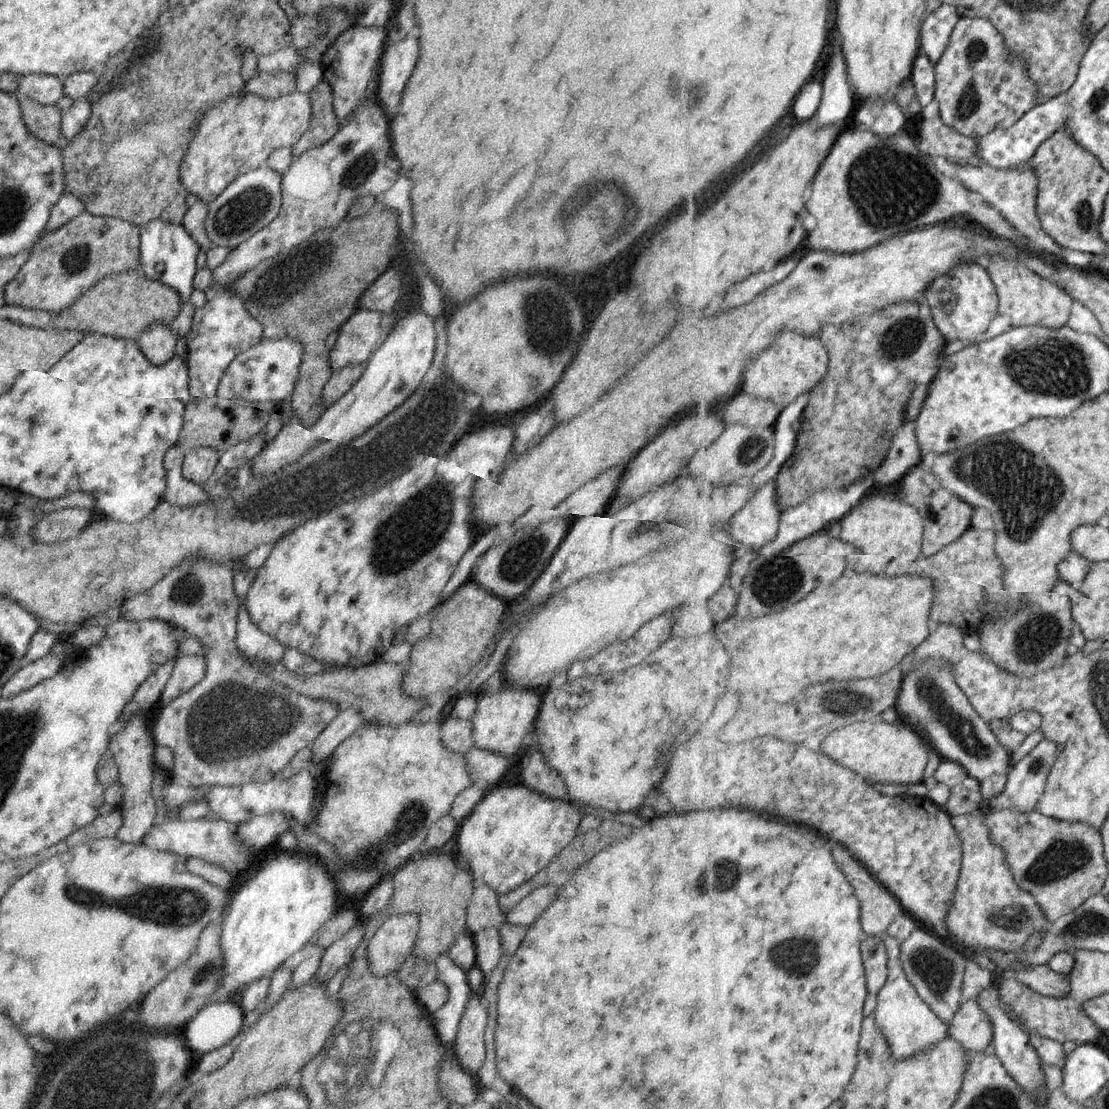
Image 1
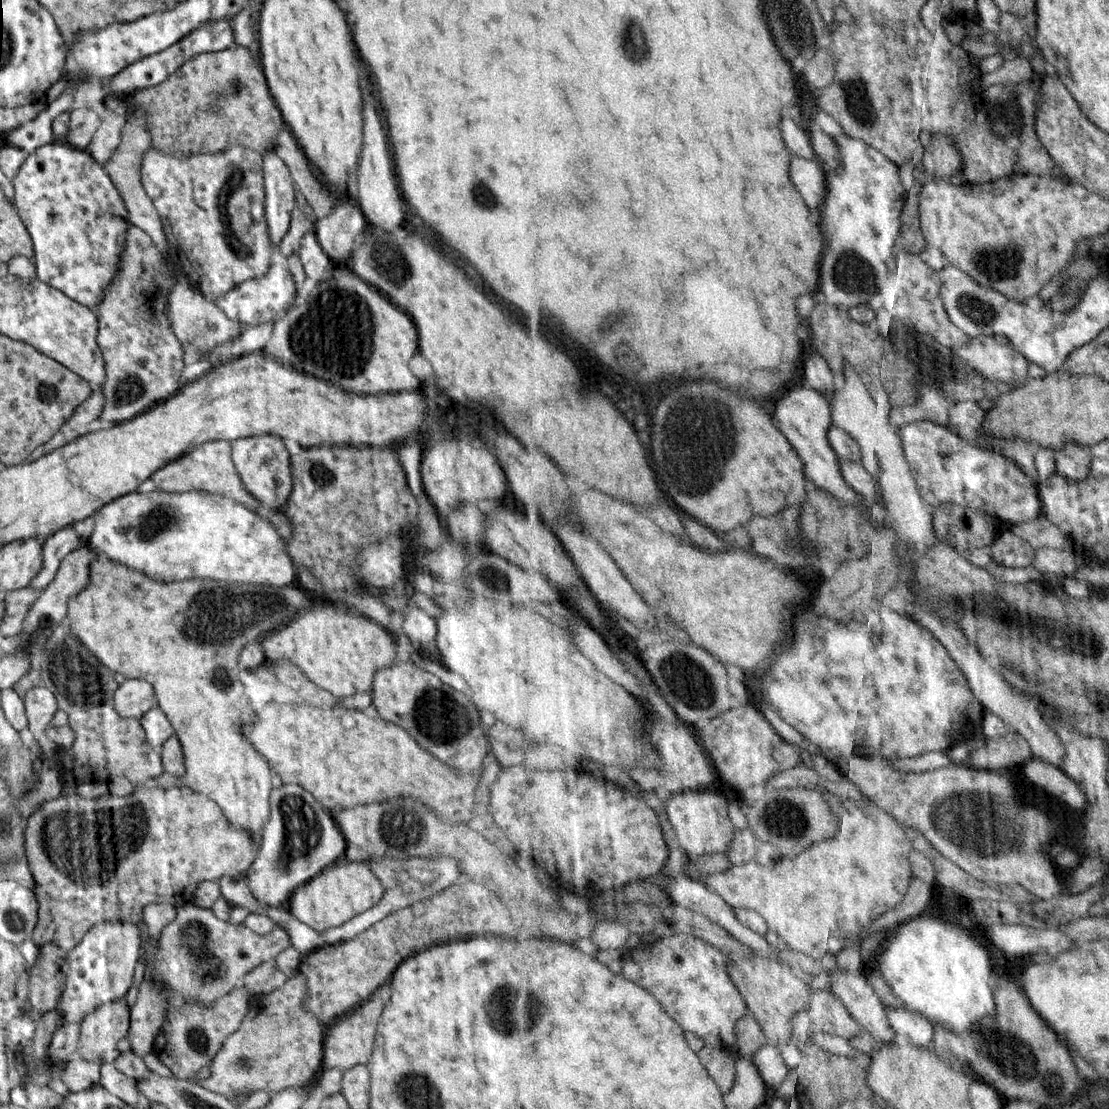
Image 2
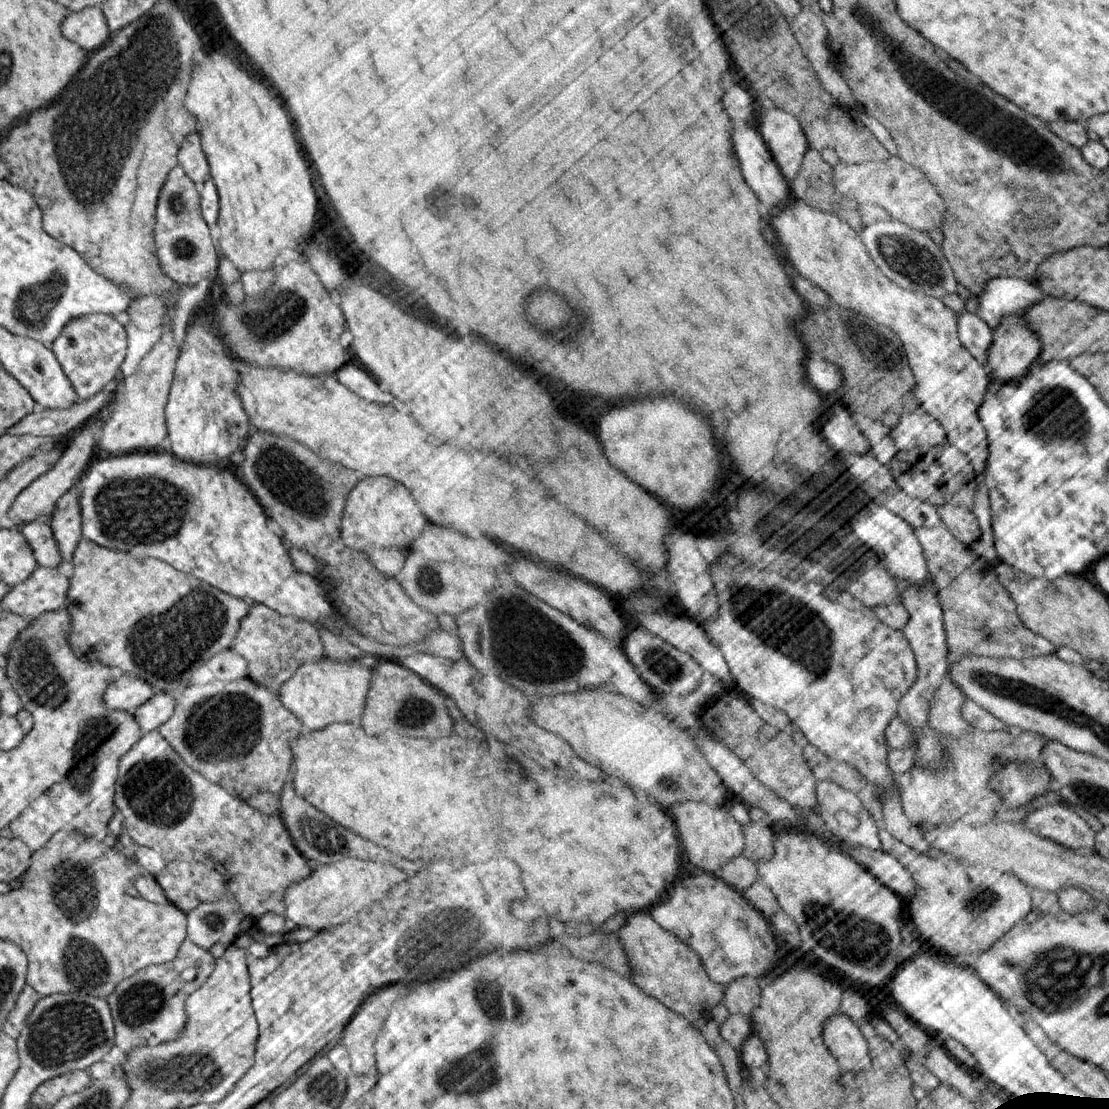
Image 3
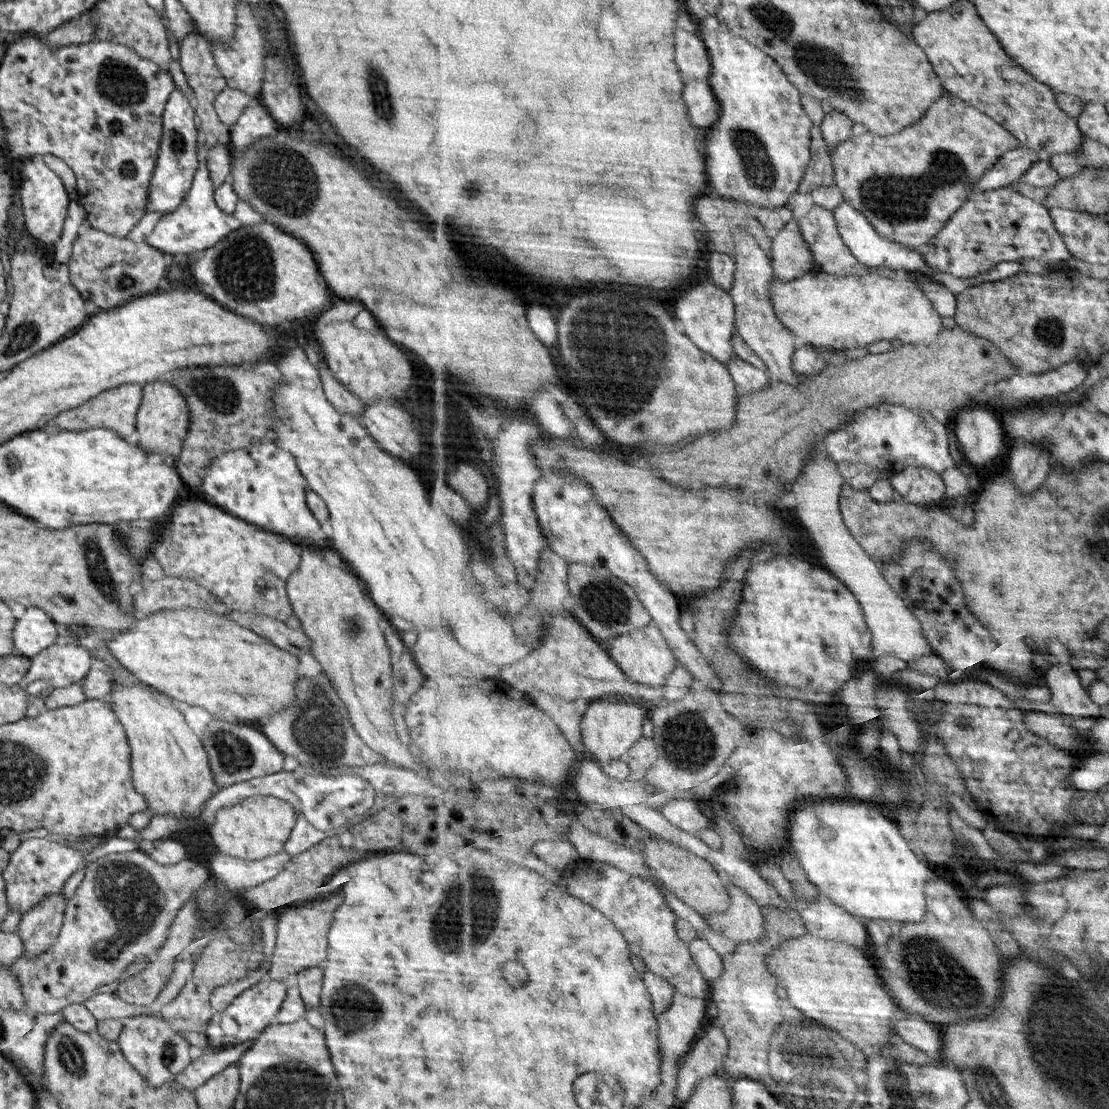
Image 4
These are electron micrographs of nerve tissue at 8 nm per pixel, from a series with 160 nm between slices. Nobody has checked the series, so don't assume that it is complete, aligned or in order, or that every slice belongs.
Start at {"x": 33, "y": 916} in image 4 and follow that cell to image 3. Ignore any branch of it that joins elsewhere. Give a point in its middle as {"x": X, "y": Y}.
{"x": 49, "y": 1092}

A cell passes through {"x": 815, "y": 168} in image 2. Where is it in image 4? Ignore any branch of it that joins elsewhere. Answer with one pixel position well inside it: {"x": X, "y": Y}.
{"x": 703, "y": 106}

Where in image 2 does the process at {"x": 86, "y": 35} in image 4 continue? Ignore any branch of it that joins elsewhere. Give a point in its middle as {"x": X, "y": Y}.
{"x": 123, "y": 168}

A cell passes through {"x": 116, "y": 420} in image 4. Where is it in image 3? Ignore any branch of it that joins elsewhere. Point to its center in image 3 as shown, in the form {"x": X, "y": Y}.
{"x": 137, "y": 421}

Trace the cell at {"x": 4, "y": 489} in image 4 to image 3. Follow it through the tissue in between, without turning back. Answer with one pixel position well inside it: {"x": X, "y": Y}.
{"x": 202, "y": 520}

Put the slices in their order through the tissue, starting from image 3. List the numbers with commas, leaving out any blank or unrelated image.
3, 1, 2, 4

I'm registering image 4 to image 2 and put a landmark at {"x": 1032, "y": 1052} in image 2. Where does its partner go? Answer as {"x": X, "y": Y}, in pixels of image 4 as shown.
{"x": 975, "y": 983}

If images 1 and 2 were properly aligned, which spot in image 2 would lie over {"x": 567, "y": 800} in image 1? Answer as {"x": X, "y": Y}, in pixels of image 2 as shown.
{"x": 660, "y": 937}

